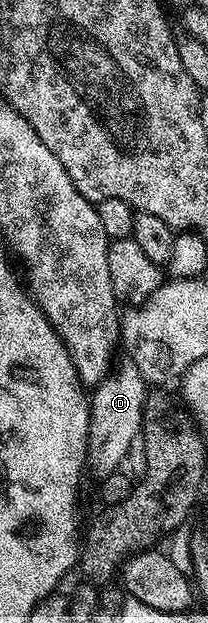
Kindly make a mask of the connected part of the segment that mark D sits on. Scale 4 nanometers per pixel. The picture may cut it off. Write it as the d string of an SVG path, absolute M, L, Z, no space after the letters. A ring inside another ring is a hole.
M128 361L116 364L115 369L110 370L108 377L101 380L92 390L91 402L89 404L89 436L87 437L87 467L90 472L98 475L98 480L104 480L113 472L116 472L121 462L125 459L125 454L132 449L133 443L138 442L141 434L141 422L145 416L145 400L147 398L147 384L145 378L139 373L139 369Z

